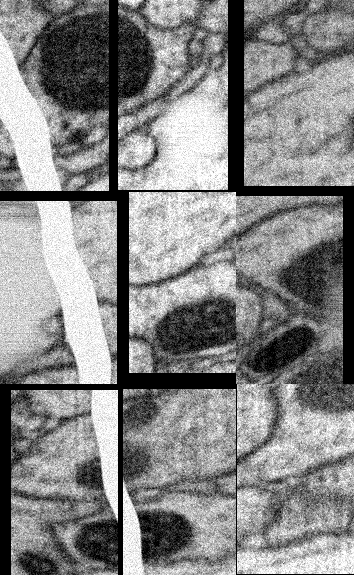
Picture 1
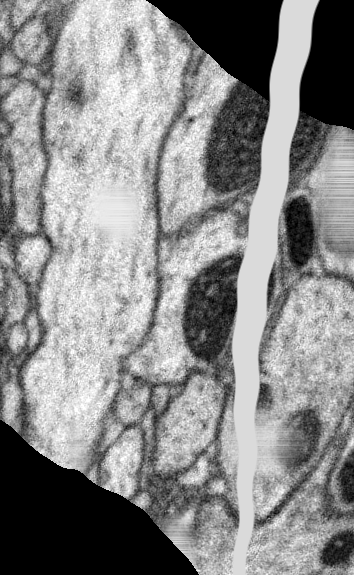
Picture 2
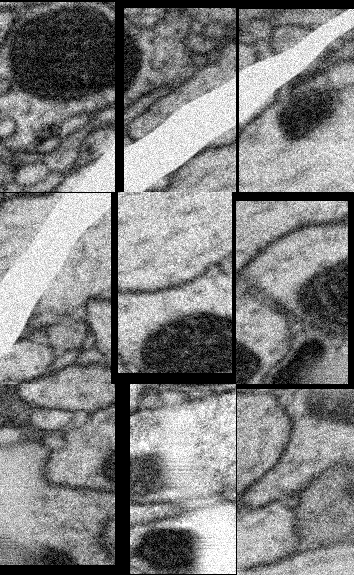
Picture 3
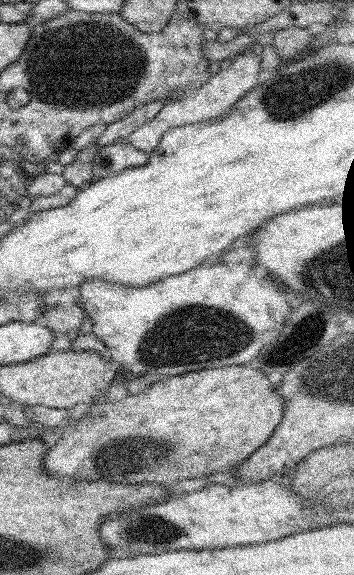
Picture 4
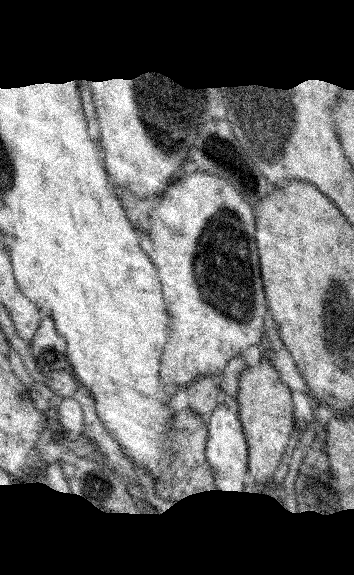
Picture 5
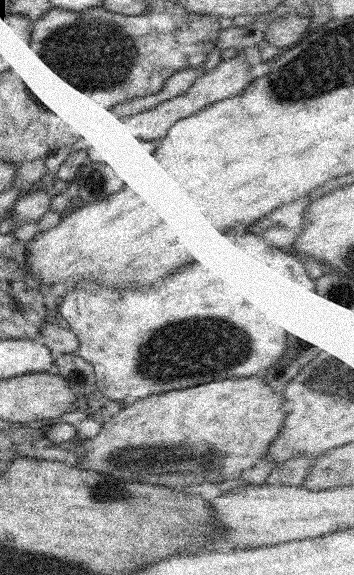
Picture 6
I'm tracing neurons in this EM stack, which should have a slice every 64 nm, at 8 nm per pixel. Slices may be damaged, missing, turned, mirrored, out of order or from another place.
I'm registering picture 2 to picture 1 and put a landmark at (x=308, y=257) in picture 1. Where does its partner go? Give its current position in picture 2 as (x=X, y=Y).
(x=209, y=164)

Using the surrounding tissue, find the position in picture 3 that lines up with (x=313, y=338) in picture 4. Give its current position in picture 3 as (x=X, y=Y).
(x=318, y=358)

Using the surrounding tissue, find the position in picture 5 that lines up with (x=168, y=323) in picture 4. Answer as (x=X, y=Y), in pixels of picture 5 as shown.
(x=212, y=298)

